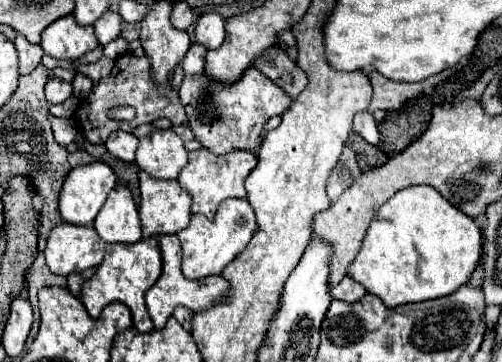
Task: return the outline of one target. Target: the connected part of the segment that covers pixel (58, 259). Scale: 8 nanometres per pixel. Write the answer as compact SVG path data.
M61 223L51 231L45 249L45 257L51 273L61 277L69 277L71 273L83 273L85 269L97 267L103 261L103 255L105 255L105 241L97 237L97 231L93 227L77 227L69 223Z

